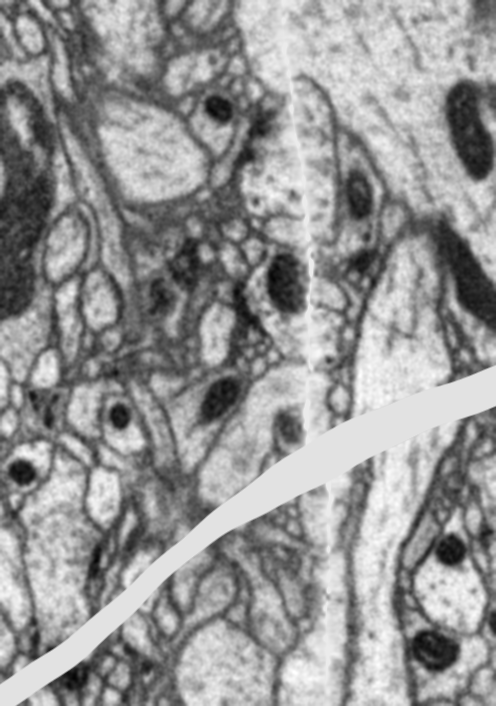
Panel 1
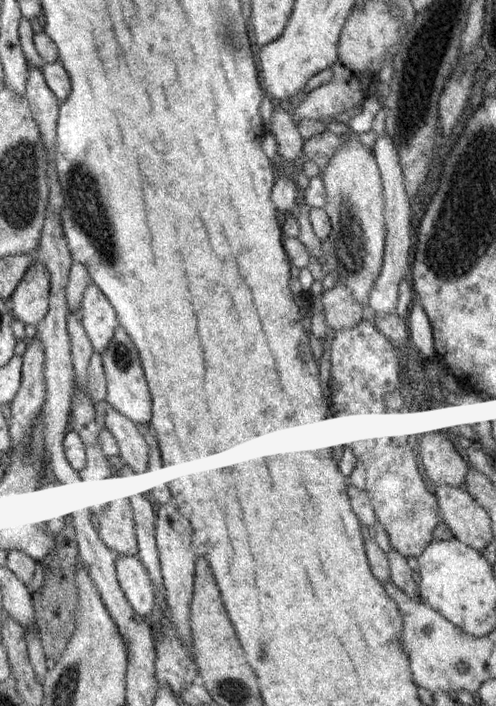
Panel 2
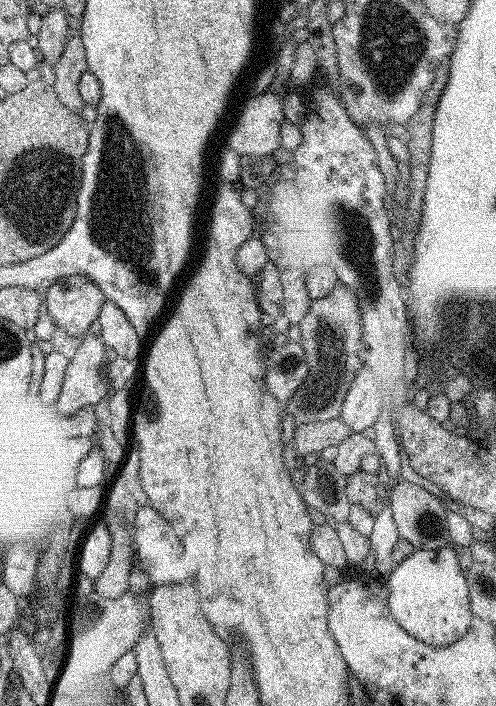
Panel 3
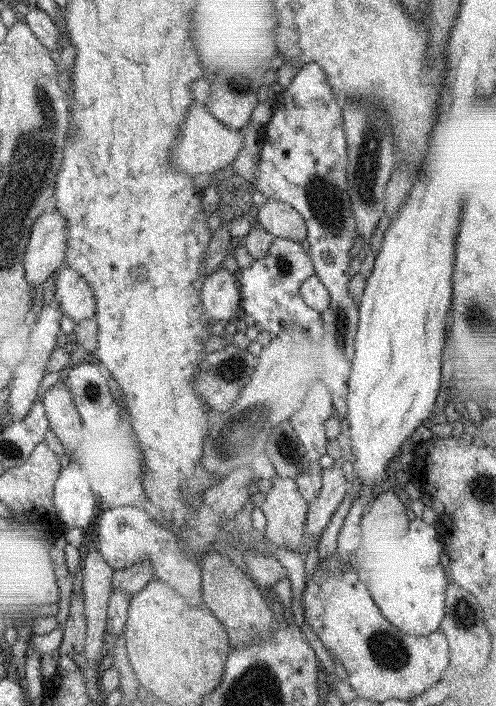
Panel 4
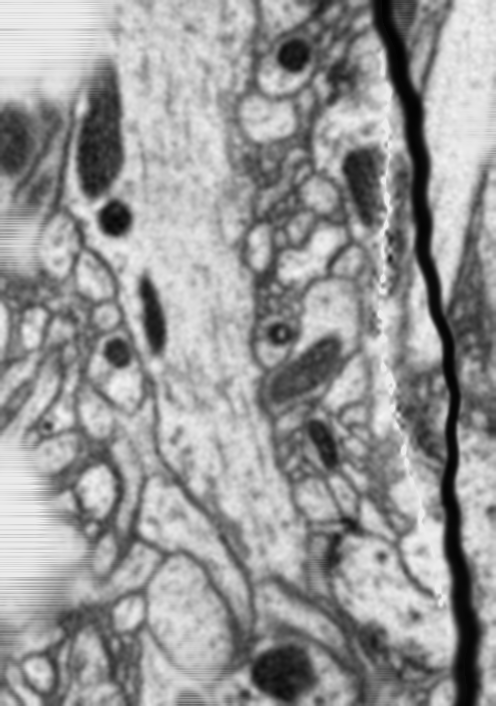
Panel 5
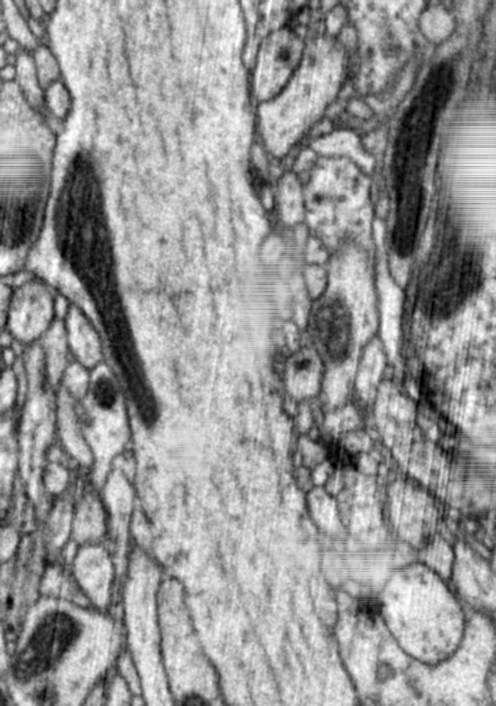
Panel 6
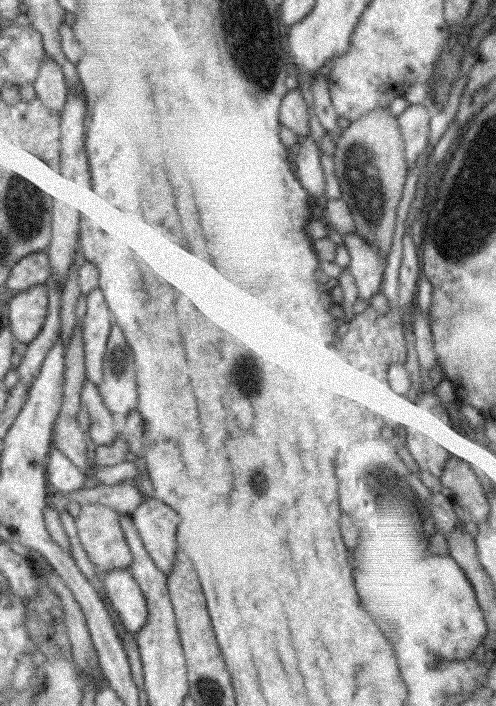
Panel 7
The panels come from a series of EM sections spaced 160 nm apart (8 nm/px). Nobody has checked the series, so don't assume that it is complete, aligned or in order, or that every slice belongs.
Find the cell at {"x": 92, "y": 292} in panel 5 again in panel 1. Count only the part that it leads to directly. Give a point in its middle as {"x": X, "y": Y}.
{"x": 101, "y": 307}

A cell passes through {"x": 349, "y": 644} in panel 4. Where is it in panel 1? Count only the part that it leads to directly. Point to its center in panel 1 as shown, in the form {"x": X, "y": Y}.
{"x": 441, "y": 664}

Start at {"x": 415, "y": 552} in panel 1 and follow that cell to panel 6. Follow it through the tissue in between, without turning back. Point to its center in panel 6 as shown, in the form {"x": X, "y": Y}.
{"x": 414, "y": 513}

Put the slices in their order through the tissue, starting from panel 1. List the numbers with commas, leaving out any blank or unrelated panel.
1, 4, 5, 3, 6, 2, 7

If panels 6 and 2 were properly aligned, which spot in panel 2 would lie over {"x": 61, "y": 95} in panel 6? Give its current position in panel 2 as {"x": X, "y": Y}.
{"x": 58, "y": 69}

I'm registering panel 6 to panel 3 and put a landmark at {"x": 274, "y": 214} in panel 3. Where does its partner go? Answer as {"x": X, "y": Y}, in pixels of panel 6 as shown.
{"x": 282, "y": 224}

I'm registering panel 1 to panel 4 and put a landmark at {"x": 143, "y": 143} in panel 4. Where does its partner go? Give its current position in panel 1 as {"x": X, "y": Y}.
{"x": 151, "y": 163}

